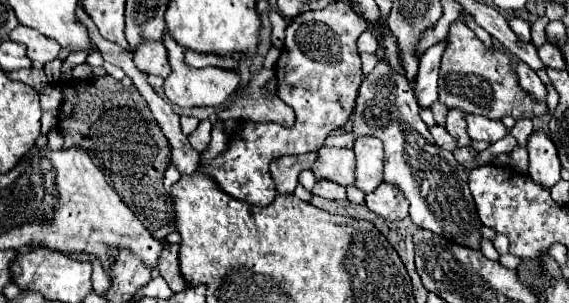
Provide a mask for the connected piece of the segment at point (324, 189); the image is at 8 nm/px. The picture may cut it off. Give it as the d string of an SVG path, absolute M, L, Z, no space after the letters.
M315 181L315 187L311 189L313 195L325 197L329 201L345 201L345 187L339 187L337 183L331 181Z

